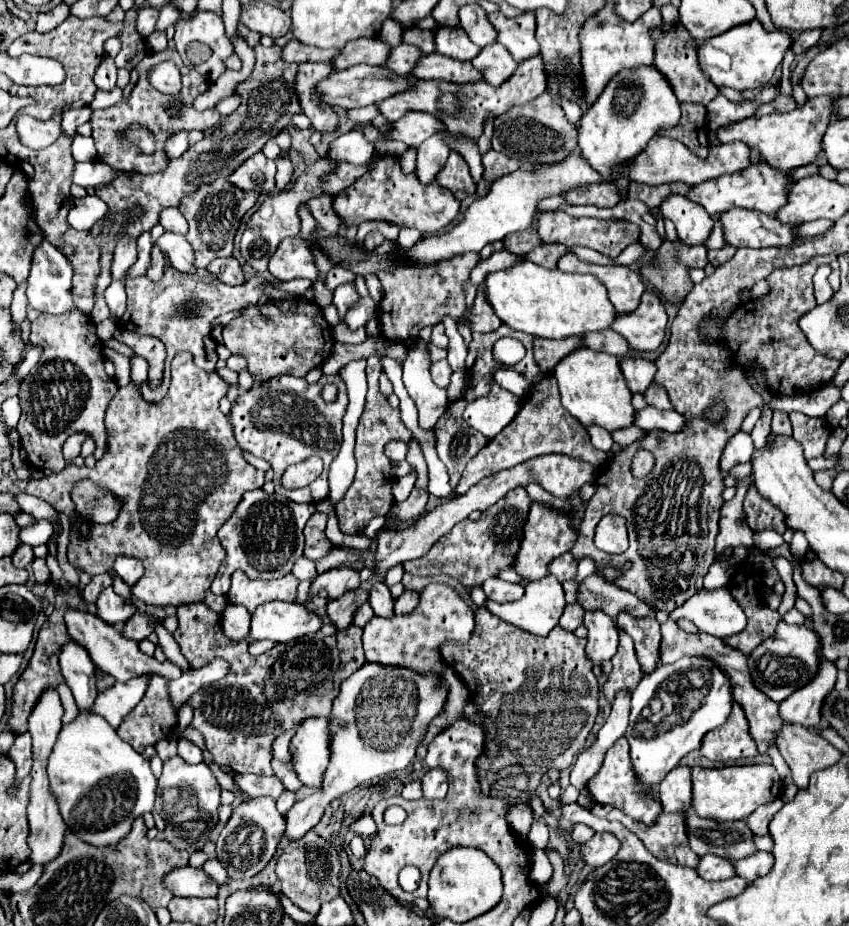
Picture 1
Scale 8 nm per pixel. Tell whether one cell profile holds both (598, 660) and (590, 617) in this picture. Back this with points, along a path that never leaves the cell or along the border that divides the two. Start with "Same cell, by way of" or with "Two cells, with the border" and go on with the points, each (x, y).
Same cell, by way of (602, 643), (590, 625)

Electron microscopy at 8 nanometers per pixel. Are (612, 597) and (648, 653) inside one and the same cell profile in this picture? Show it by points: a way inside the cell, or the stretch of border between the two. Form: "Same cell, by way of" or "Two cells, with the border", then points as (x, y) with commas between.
Two cells, with the border (616, 619), (621, 612), (626, 612), (627, 614), (634, 616), (635, 618), (648, 618), (654, 616)

